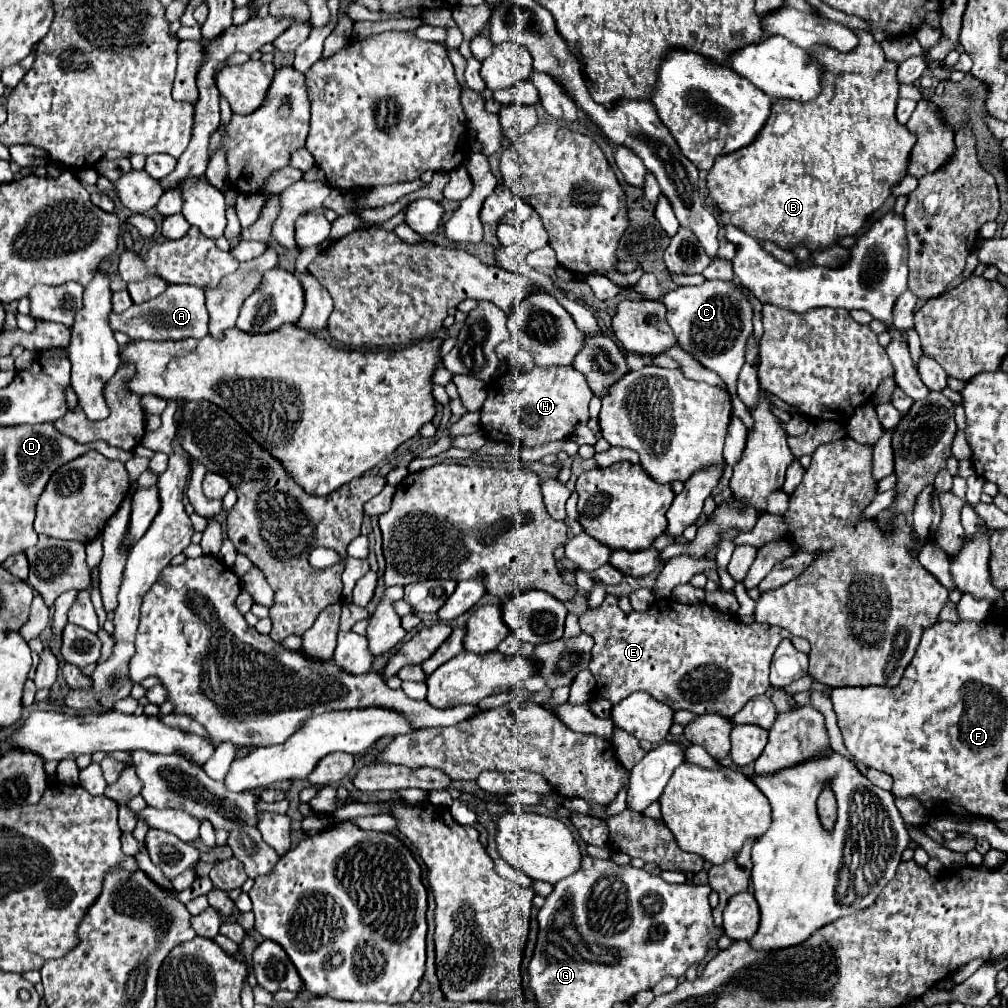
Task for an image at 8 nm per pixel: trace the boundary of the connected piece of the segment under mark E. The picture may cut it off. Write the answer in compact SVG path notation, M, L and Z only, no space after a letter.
M606 595L606 599L602 601L598 609L588 609L586 613L580 615L578 621L580 621L580 629L592 635L594 639L592 663L588 665L588 671L596 679L596 691L600 697L608 699L612 705L620 703L624 697L632 695L634 691L646 691L656 701L666 703L674 711L686 709L696 715L716 713L716 715L730 719L752 697L764 695L770 691L768 667L782 639L790 639L798 651L810 653L810 643L802 637L794 637L786 629L780 629L768 623L742 625L730 619L728 613L714 609L708 603L682 605L682 603L676 603L674 599L660 599L642 613L632 611L626 615L618 607L618 597Z

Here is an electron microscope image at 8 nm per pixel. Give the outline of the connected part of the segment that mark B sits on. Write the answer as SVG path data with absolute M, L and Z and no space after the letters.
M858 31L858 37L860 37L860 43L856 49L848 51L848 53L840 53L840 51L834 51L832 47L814 47L810 49L810 53L820 61L820 65L824 65L826 73L824 73L824 79L822 79L822 93L808 101L808 103L802 103L802 101L790 101L790 99L776 99L774 105L772 105L772 113L764 125L764 129L760 131L758 139L754 143L750 143L748 147L744 149L738 149L734 153L728 153L728 155L720 155L714 163L714 167L708 171L708 193L710 197L716 201L716 205L720 207L722 213L728 213L730 215L730 223L734 227L738 227L740 231L752 235L758 243L760 241L772 241L776 243L778 247L786 249L786 251L792 251L794 247L802 245L806 247L810 253L812 253L812 247L830 247L834 243L838 243L838 239L846 237L846 235L856 235L862 225L868 221L868 217L880 209L880 205L888 199L888 195L892 193L892 187L898 185L908 173L906 173L906 167L908 167L908 159L910 159L910 151L916 143L916 139L912 139L910 131L900 125L894 117L894 111L896 111L896 101L898 101L898 79L896 79L896 69L898 65L888 61L884 57L884 51L882 47L874 41L874 37L866 31Z

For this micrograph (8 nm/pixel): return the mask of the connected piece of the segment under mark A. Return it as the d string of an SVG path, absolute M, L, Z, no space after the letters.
M168 285L168 289L150 299L148 303L132 305L128 311L108 315L108 323L112 323L114 331L122 331L130 335L132 341L166 341L166 339L202 339L208 335L208 312L205 306L205 295L202 289L192 285Z

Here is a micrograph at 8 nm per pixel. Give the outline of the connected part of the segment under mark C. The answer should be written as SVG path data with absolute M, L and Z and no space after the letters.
M704 281L694 287L676 287L664 297L668 307L668 323L678 337L678 345L688 351L698 363L718 373L728 385L730 395L736 395L736 379L744 363L746 341L752 335L754 309L742 289L734 281Z

